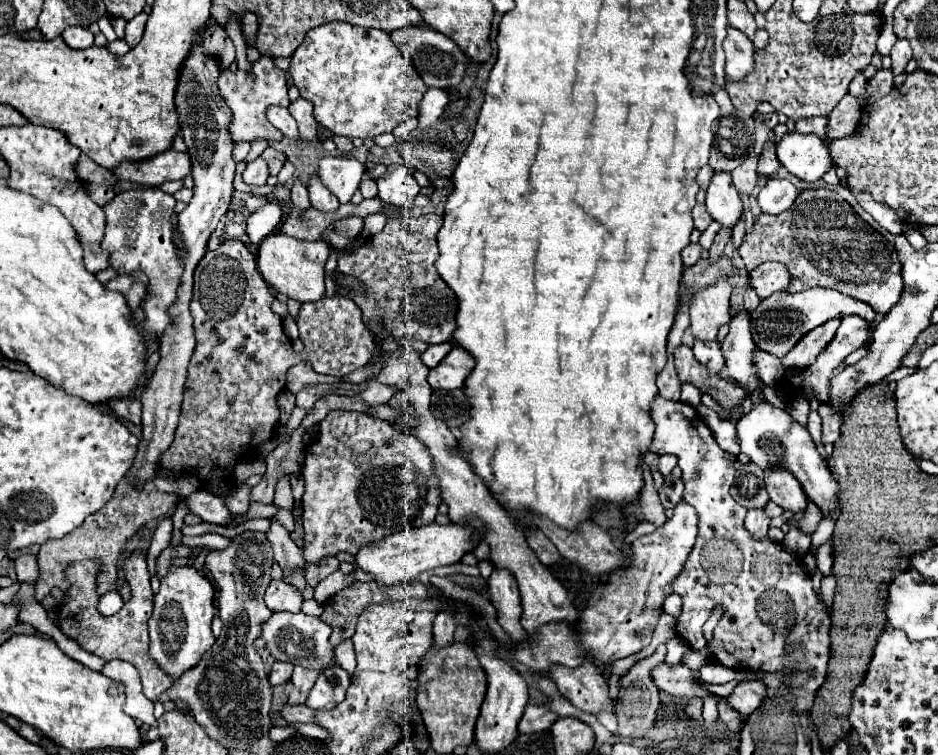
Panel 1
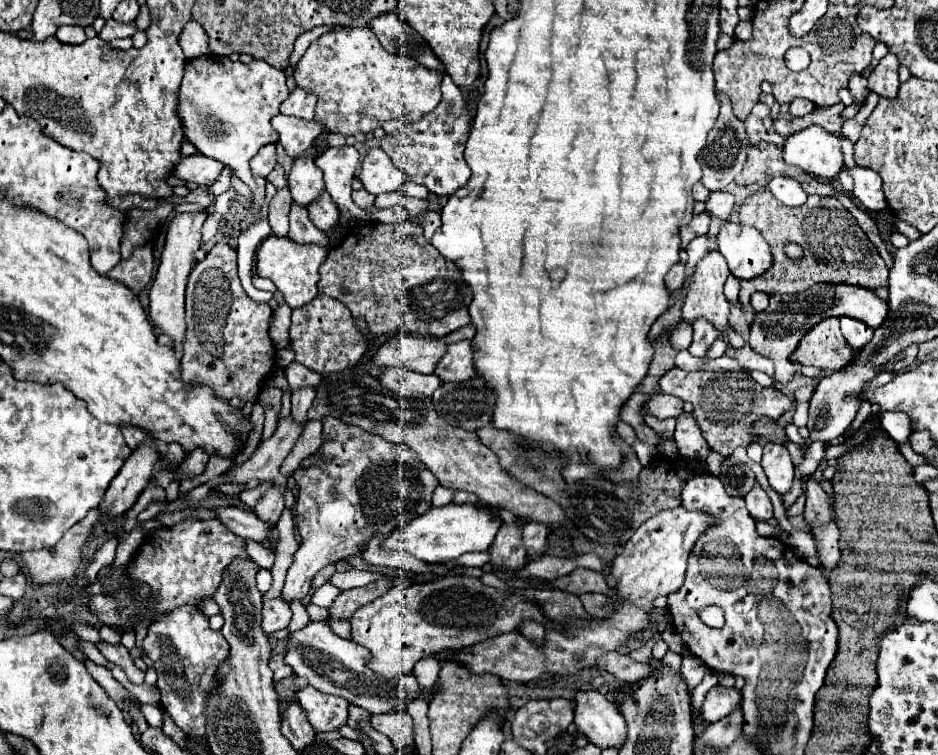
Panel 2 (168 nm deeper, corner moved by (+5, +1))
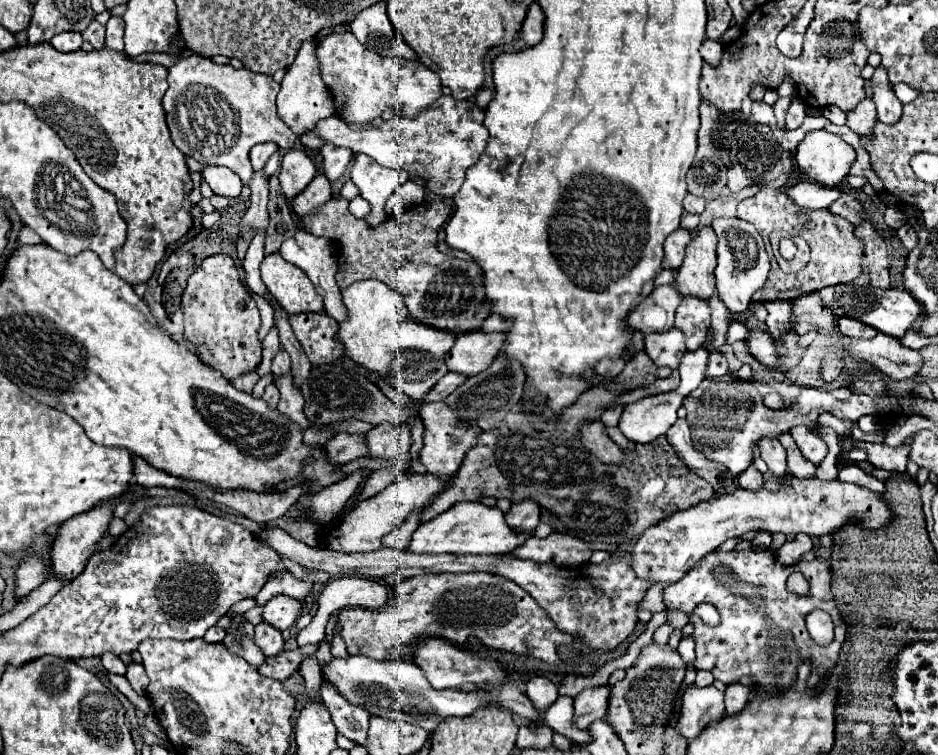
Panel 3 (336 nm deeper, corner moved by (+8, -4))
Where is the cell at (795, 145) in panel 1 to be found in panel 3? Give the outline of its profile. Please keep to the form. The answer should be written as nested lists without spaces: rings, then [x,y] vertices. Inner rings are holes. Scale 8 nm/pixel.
[[[825,130],[809,132],[797,146],[795,162],[811,180],[827,186],[837,186],[855,162],[855,150],[839,136]]]

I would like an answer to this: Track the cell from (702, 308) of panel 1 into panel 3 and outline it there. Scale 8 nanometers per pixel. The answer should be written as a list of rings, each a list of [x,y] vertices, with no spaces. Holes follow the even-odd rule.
[[[703,226],[699,228],[689,246],[687,246],[687,254],[683,260],[683,268],[679,268],[677,272],[677,288],[679,294],[687,294],[687,292],[695,292],[695,296],[703,296],[703,300],[709,300],[709,296],[715,290],[715,264],[717,264],[717,236],[713,232],[711,226]]]

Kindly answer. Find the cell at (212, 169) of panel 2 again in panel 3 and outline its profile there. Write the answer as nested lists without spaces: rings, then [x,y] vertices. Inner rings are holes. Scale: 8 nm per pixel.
[[[207,166],[201,172],[203,180],[213,188],[215,194],[225,196],[225,198],[237,198],[243,190],[243,182],[239,176],[235,176],[233,170],[223,168],[223,166]]]

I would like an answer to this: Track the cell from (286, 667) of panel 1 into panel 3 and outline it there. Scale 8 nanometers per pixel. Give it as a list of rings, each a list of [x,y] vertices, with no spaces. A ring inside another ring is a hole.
[[[285,650],[283,656],[275,656],[275,658],[267,658],[261,666],[259,672],[261,676],[269,676],[275,680],[287,680],[293,672],[299,670],[299,664],[303,660],[301,650]]]

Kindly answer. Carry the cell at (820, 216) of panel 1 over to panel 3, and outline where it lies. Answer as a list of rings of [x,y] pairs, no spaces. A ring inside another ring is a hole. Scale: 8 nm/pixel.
[[[761,188],[761,192],[753,198],[743,200],[737,206],[737,216],[741,220],[751,222],[757,232],[763,236],[767,250],[771,250],[769,246],[769,232],[773,230],[787,230],[793,234],[799,234],[801,238],[805,238],[811,246],[811,262],[801,270],[801,272],[781,272],[781,268],[777,266],[777,262],[771,256],[771,270],[769,270],[769,278],[763,284],[763,288],[753,296],[755,302],[769,302],[769,300],[795,300],[803,294],[809,292],[817,292],[821,288],[827,286],[835,286],[835,284],[849,284],[855,278],[861,276],[861,258],[863,258],[863,246],[857,240],[857,236],[853,234],[853,226],[843,220],[841,216],[831,214],[829,210],[809,210],[809,208],[801,208],[795,202],[791,202],[789,196],[785,196],[779,190],[771,190],[771,188]]]

